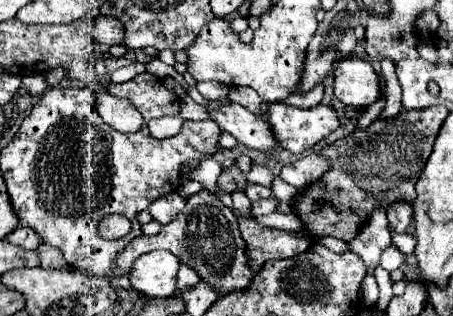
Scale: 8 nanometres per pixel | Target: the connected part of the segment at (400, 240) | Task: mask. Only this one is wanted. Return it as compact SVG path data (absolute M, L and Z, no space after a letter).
M389 229L389 233L391 233L391 239L393 239L393 243L405 253L405 255L409 255L413 249L415 249L415 239L413 237L409 237L407 233L397 233L397 231L391 231Z

